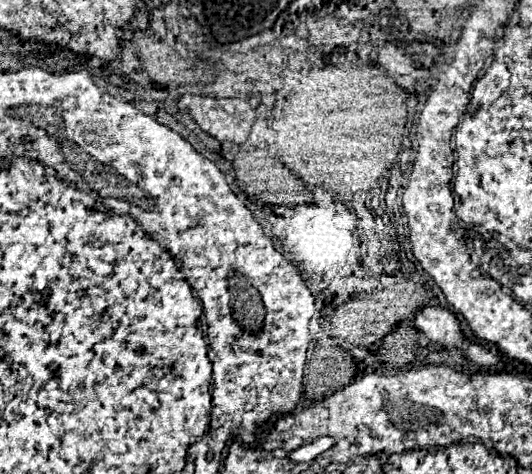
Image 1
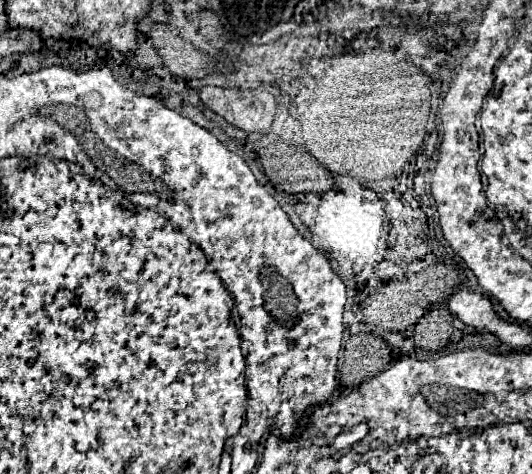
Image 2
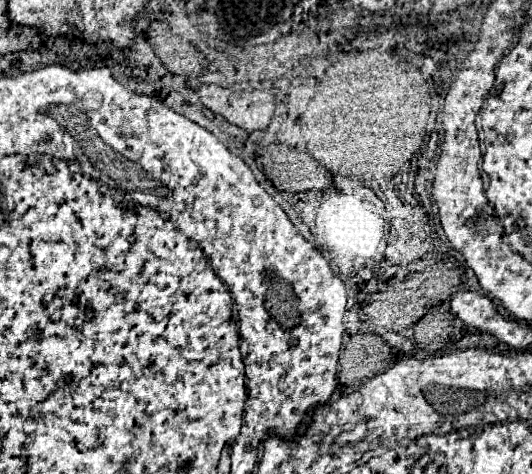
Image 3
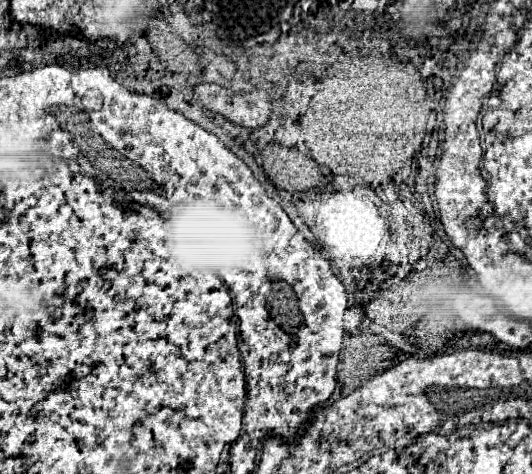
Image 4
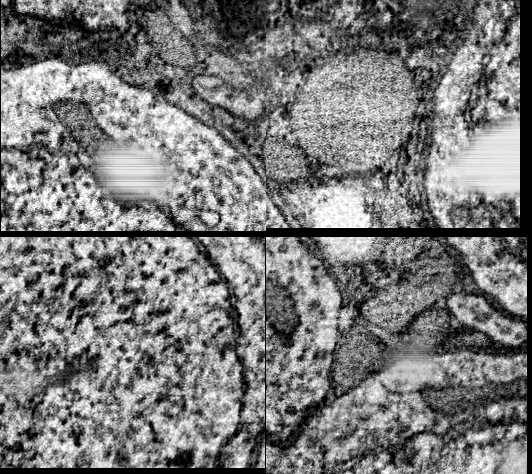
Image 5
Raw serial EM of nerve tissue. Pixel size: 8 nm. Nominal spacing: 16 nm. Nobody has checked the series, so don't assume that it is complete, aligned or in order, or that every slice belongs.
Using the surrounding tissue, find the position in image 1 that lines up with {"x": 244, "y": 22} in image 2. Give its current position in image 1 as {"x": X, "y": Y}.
{"x": 224, "y": 30}

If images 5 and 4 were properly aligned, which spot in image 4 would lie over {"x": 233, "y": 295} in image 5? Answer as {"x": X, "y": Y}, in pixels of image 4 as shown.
{"x": 235, "y": 301}

